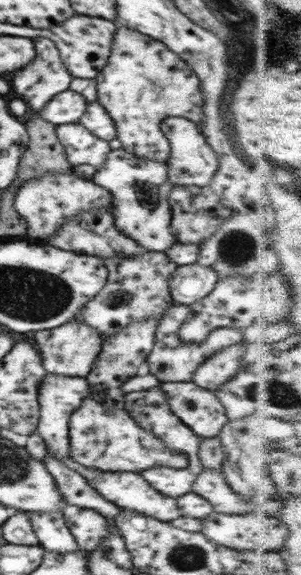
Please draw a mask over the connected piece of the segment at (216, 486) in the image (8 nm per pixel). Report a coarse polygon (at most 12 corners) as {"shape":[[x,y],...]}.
{"shape":[[204,468],[192,491],[215,513],[282,513],[267,499],[249,502],[235,494],[221,470]]}

